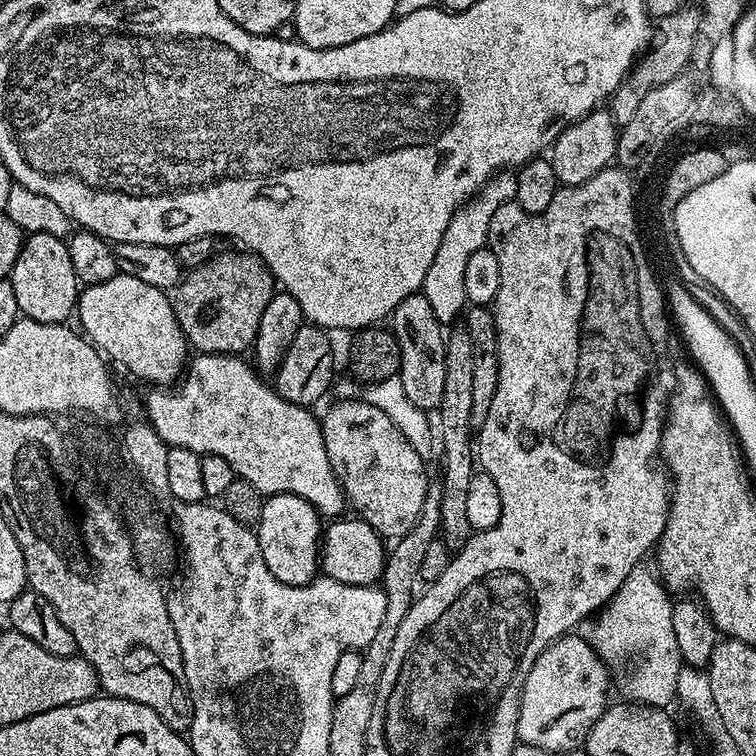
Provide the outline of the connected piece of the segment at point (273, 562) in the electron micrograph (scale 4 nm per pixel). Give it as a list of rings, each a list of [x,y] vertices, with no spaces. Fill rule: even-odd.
[[[294,494],[267,497],[262,506],[260,521],[255,524],[254,531],[258,538],[258,546],[262,546],[262,558],[266,558],[266,566],[270,566],[270,574],[274,574],[278,582],[302,586],[317,579],[322,517],[314,506],[310,506],[310,502]]]

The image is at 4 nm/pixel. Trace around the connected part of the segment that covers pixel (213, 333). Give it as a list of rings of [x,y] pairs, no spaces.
[[[247,250],[236,251],[240,252],[217,251],[206,262],[191,269],[171,293],[172,309],[178,318],[178,326],[189,345],[197,353],[244,354],[247,348],[249,351],[256,343],[258,322],[262,319],[262,313],[266,310],[267,304],[270,303],[270,298],[278,290],[277,281],[272,278],[272,271],[259,256]]]

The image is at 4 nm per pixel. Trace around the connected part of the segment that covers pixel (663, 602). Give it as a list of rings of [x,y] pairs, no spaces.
[[[641,562],[634,566],[630,578],[622,582],[620,589],[595,617],[590,643],[600,659],[613,665],[632,663],[632,668],[626,669],[620,680],[625,701],[667,709],[668,703],[677,699],[676,687],[682,661],[678,640],[674,638],[673,603],[659,571],[651,563]]]

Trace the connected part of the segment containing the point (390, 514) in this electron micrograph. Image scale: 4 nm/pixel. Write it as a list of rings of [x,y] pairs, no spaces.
[[[346,398],[344,402],[340,402],[333,406],[325,416],[322,416],[320,420],[320,429],[322,430],[322,438],[326,442],[326,458],[330,458],[330,466],[332,467],[332,473],[336,475],[339,480],[339,484],[343,488],[345,499],[347,503],[357,511],[355,512],[361,519],[365,520],[371,528],[379,533],[379,535],[386,540],[397,540],[406,535],[409,530],[414,526],[414,522],[418,520],[418,515],[421,514],[422,505],[425,502],[425,496],[428,493],[428,486],[430,483],[430,477],[426,474],[425,459],[418,454],[416,450],[411,446],[410,442],[406,441],[402,432],[398,430],[394,422],[391,422],[390,418],[383,414],[382,410],[378,410],[377,407],[372,404],[368,404],[363,400],[348,400],[352,398]]]

